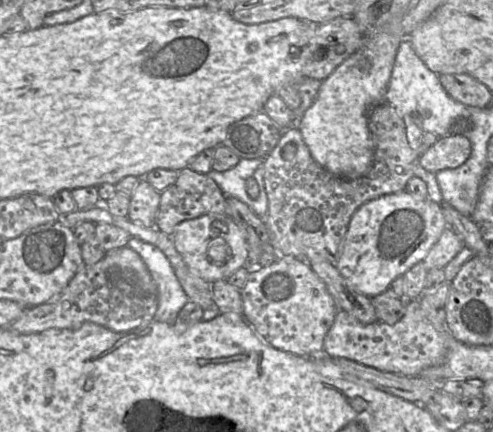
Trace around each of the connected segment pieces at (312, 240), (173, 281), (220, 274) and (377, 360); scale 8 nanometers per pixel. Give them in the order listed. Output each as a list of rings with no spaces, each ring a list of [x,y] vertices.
[[[381,102],[371,109],[368,125],[374,144],[373,165],[365,176],[352,180],[335,176],[321,167],[311,156],[296,125],[282,131],[277,145],[263,162],[268,211],[265,218],[262,218],[270,233],[274,249],[280,256],[293,256],[304,261],[325,258],[335,265],[339,260],[343,238],[354,212],[370,200],[405,190],[408,180],[414,176],[414,161],[439,138],[433,133],[426,132],[421,138],[419,149],[413,150],[407,141],[403,119],[396,109],[387,102]]]
[[[130,237],[127,246],[143,260],[158,287],[158,308],[154,320],[173,324],[189,301],[166,255],[156,246]]]
[[[205,214],[182,221],[175,227],[172,239],[191,272],[210,284],[226,280],[247,261],[244,231],[227,215]]]
[[[420,299],[406,301],[404,316],[392,325],[382,321],[363,324],[350,313],[338,309],[323,343],[324,351],[331,357],[345,358],[382,372],[410,377],[443,362],[449,348],[450,333],[435,329],[426,317]]]

